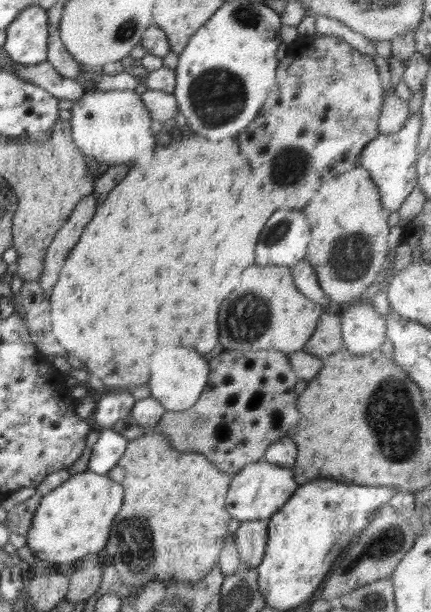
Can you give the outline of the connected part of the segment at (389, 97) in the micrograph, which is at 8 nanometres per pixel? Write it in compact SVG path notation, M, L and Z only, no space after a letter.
M392 87L383 95L384 101L378 120L380 134L396 133L411 114L407 100L400 99Z

